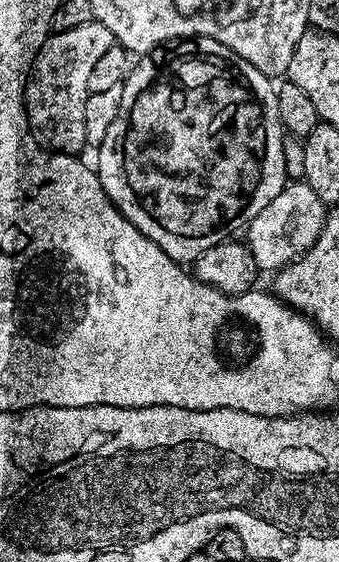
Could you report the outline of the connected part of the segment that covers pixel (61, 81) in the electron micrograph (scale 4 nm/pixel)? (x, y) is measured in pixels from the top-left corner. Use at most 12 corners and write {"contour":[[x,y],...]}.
{"contour":[[94,19],[52,32],[22,97],[48,149],[88,147],[89,74],[114,47]]}

